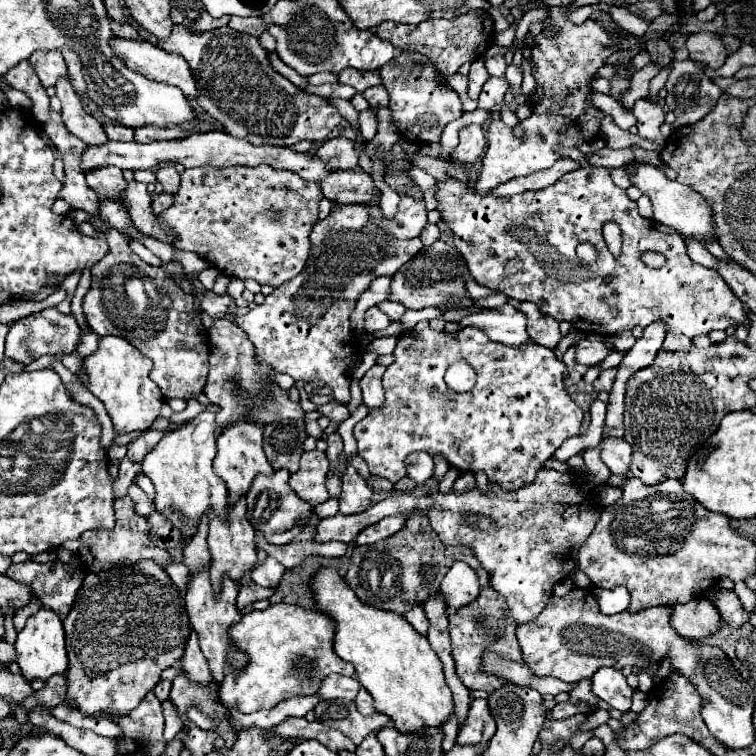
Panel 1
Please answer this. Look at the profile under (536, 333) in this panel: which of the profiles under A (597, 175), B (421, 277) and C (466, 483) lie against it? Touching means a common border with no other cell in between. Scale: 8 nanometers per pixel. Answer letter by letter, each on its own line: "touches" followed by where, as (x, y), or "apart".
A: touches (541, 311)
B: apart
C: apart

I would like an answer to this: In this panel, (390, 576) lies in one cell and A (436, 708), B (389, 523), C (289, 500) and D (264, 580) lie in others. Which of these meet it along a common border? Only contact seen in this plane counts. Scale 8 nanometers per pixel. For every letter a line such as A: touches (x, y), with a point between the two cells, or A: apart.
A: touches (367, 603)
B: touches (386, 538)
C: apart
D: apart

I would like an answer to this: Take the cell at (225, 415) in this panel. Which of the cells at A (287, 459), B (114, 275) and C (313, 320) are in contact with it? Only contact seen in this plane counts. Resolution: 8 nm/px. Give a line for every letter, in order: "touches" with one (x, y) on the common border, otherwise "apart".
A: touches (282, 420)
B: touches (208, 360)
C: touches (252, 345)

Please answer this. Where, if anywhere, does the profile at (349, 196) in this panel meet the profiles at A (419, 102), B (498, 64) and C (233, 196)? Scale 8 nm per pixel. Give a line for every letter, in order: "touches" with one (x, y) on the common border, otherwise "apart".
A: apart
B: apart
C: touches (321, 190)

